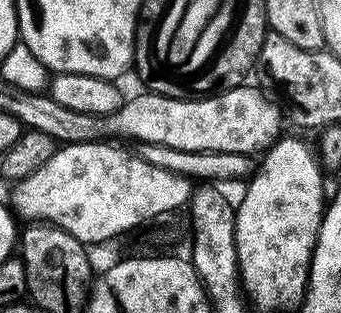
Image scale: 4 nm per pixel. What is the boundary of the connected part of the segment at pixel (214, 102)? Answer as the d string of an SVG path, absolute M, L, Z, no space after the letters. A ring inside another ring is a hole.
M245 84L243 86L236 86L233 90L225 90L223 92L213 93L211 96L205 96L202 98L189 98L187 100L178 98L175 96L169 96L167 98L164 92L143 92L137 98L132 98L121 104L115 113L101 117L99 119L100 126L104 133L108 134L120 134L126 138L136 138L137 143L141 142L153 142L154 144L166 144L170 148L178 148L179 150L217 150L218 152L238 152L239 154L247 154L249 156L255 155L255 150L259 152L267 151L268 147L273 142L277 141L281 137L282 131L280 131L280 110L272 102L267 102L262 95L256 90L251 90L251 85Z

